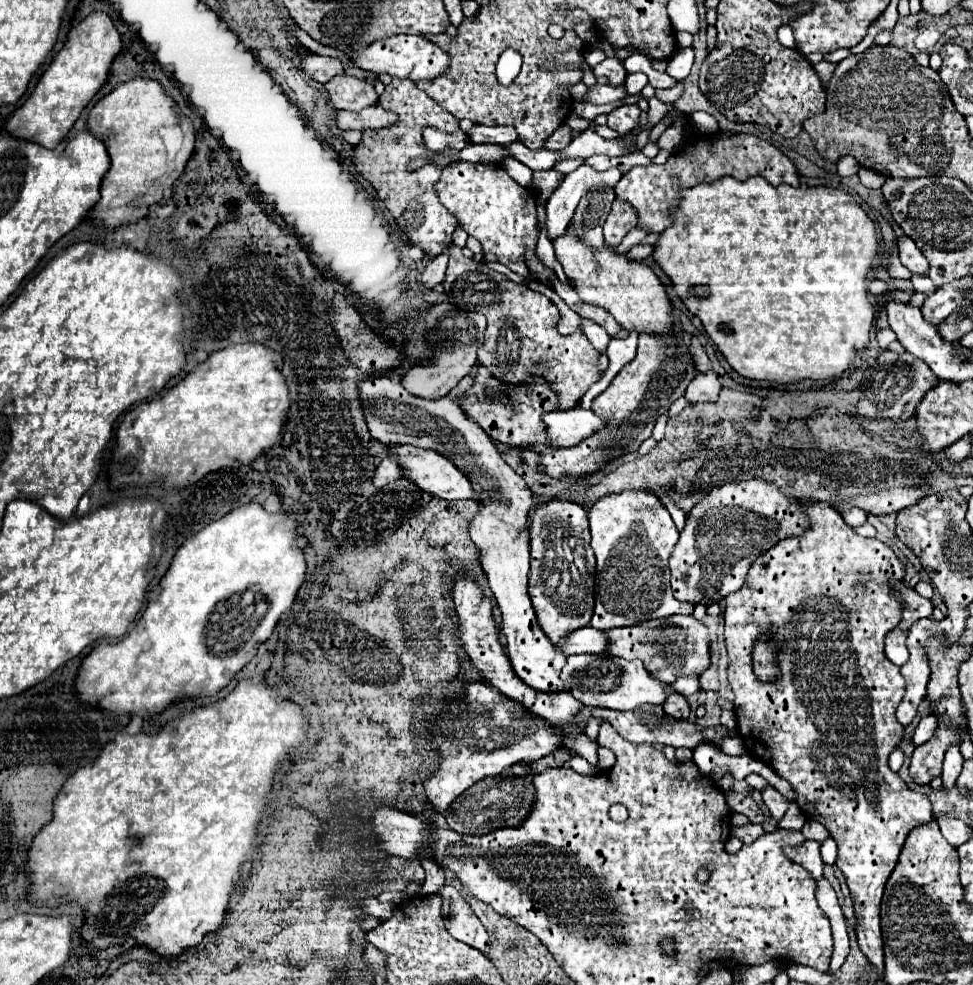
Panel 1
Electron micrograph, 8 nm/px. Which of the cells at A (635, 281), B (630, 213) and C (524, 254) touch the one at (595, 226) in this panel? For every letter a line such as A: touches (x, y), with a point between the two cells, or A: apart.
A: touches (584, 241)
B: touches (605, 221)
C: apart

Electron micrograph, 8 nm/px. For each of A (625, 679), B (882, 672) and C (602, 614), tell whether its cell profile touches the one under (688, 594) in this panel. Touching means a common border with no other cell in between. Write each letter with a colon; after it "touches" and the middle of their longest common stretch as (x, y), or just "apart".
A: apart
B: touches (771, 548)
C: touches (681, 600)

